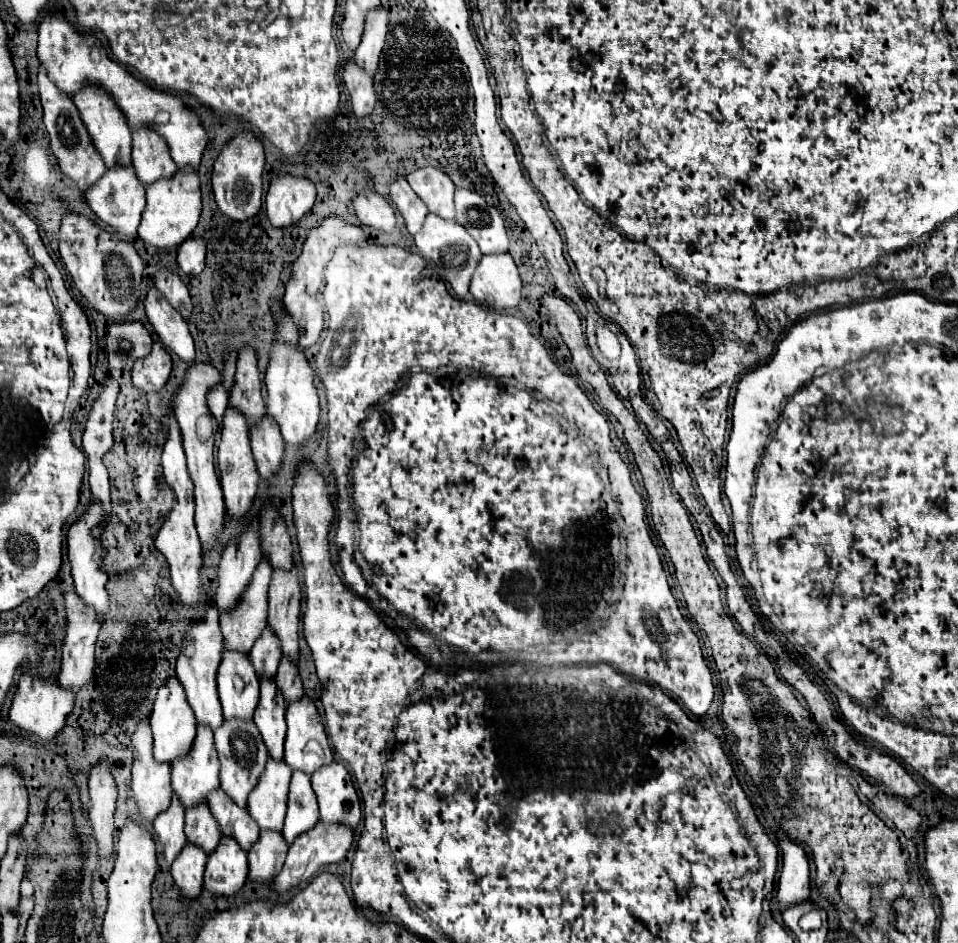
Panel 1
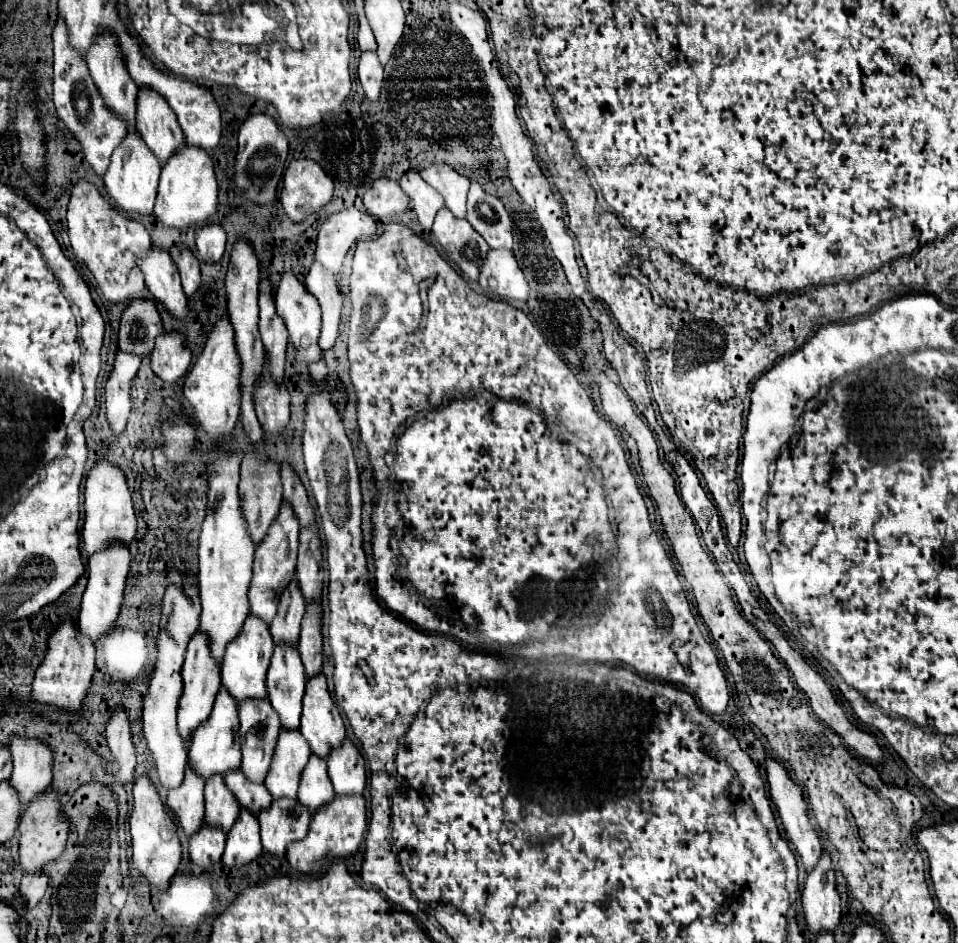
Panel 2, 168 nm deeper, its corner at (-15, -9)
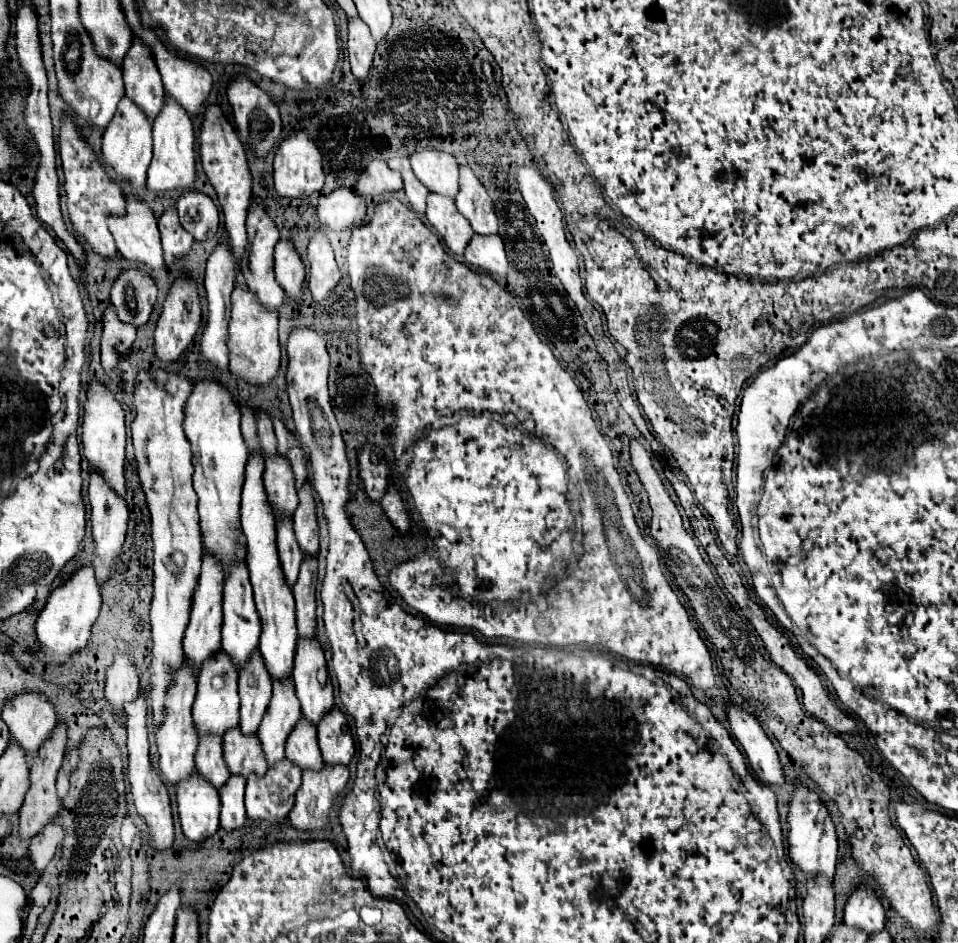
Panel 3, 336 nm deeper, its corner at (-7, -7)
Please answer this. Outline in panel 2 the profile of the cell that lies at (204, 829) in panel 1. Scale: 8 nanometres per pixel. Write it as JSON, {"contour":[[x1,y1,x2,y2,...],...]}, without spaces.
{"contour":[[222,776,208,778,204,788,204,800,206,800,204,824,228,834,228,830,232,830,236,818,240,816,240,806,232,792,224,786]]}

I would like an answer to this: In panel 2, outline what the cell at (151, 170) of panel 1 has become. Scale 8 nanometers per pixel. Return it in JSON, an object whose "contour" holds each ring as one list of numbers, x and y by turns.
{"contour":[[142,88,138,92,136,128,162,166,184,146,184,134,176,122,176,114,172,114,164,98,152,90]]}

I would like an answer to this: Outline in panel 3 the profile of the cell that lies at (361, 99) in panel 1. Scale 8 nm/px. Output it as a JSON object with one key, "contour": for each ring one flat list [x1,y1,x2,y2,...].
{"contour":[[360,16,348,18,348,60,356,78,366,78,374,52,376,42,370,34,370,28,362,22]]}

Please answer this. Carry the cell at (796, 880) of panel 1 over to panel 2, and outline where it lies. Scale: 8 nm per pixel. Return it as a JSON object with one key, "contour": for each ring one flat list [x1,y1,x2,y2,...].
{"contour":[[766,756,766,772,768,772,768,784,770,784,770,798,772,802,776,804,776,810,778,810,778,816,782,820,782,826,784,826,784,832,786,832,786,840,796,848,802,864,804,864,804,870,806,874,812,872,816,868,816,862,820,862,820,854,822,854,822,844,820,844,820,838,810,822,810,816,808,816,808,810,806,810,806,804,802,800,802,788,792,782,786,774,786,768,772,760,770,756]]}

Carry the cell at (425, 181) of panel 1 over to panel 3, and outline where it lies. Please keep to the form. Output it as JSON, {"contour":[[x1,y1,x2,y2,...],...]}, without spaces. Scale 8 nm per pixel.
{"contour":[[440,150,414,152,410,156,416,178,432,192,454,198,458,192,458,164,452,154]]}

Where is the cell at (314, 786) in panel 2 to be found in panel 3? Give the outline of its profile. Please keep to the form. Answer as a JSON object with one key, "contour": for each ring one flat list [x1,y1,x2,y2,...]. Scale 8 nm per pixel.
{"contour":[[304,716,300,718,300,724,296,724,296,732,292,732,292,736,288,736,286,756,290,760,294,760,302,770,304,768,312,768,312,770,322,768,324,760,322,760,318,740,316,740,316,724,308,724,308,720,304,720]]}

